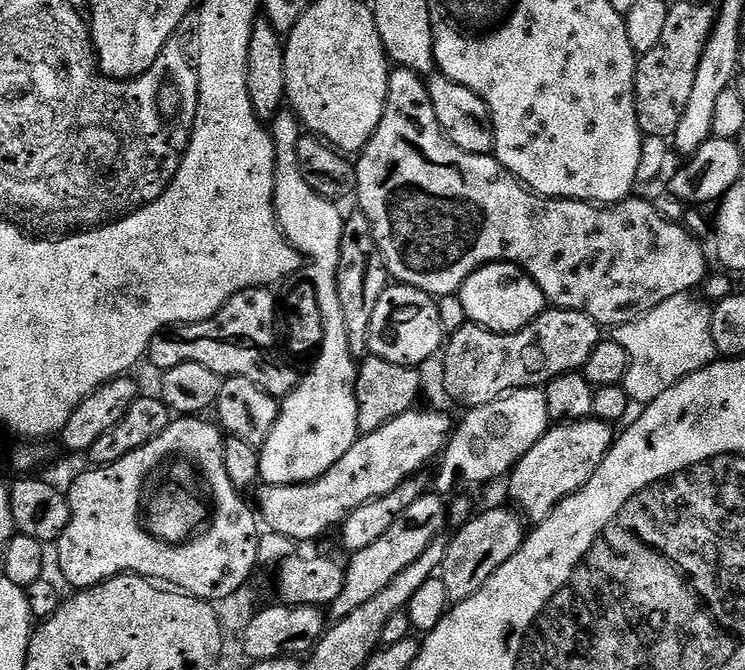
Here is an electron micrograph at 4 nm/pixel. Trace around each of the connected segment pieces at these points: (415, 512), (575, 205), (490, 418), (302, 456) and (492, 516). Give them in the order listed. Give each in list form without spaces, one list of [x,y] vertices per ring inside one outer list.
[[[440,494],[420,496],[418,502],[408,507],[406,514],[402,514],[402,518],[398,518],[398,522],[394,522],[394,526],[390,526],[390,530],[386,530],[382,538],[378,538],[378,542],[366,546],[366,550],[351,553],[349,560],[352,561],[347,561],[344,569],[342,594],[338,594],[336,601],[330,605],[333,621],[346,618],[346,614],[351,614],[358,610],[358,606],[370,602],[370,598],[375,598],[385,586],[390,586],[390,582],[394,582],[394,578],[398,578],[398,574],[402,574],[402,570],[406,570],[410,562],[418,562],[418,558],[422,558],[427,548],[443,533],[440,531],[449,527],[450,508],[446,500],[444,504],[444,500],[445,497]]]
[[[399,66],[393,67],[388,74],[388,101],[384,107],[384,113],[382,114],[382,122],[378,122],[378,130],[374,130],[374,134],[370,138],[368,145],[364,147],[364,151],[359,153],[358,159],[355,161],[356,165],[356,191],[354,193],[355,199],[360,199],[358,204],[359,211],[363,212],[366,218],[370,218],[370,226],[374,230],[374,238],[378,242],[378,246],[382,250],[382,258],[386,262],[388,267],[388,275],[393,281],[401,284],[408,284],[411,288],[417,288],[423,292],[427,292],[429,296],[433,298],[439,298],[442,296],[454,296],[459,293],[460,288],[466,282],[466,278],[470,278],[470,274],[475,272],[478,268],[483,268],[485,264],[503,264],[505,262],[510,264],[517,264],[519,268],[523,268],[525,274],[537,284],[542,290],[545,301],[551,307],[565,308],[566,310],[578,310],[582,314],[586,314],[590,318],[594,318],[594,322],[603,326],[605,329],[615,330],[622,324],[629,324],[631,320],[639,320],[641,316],[645,316],[650,310],[654,310],[662,302],[666,302],[666,298],[674,298],[678,294],[683,292],[691,293],[693,290],[699,289],[701,285],[707,281],[710,275],[710,269],[708,269],[708,260],[704,257],[704,248],[699,244],[697,237],[690,234],[689,229],[685,227],[683,223],[675,224],[672,220],[667,220],[662,213],[656,212],[656,208],[648,200],[636,200],[637,198],[629,198],[623,200],[621,204],[614,204],[611,206],[597,206],[590,204],[586,200],[553,200],[547,196],[538,196],[531,188],[525,188],[515,176],[511,176],[509,172],[503,168],[499,162],[496,161],[495,155],[489,154],[487,156],[475,156],[470,154],[466,150],[462,150],[458,146],[454,146],[454,142],[448,140],[448,135],[442,130],[442,126],[438,122],[438,114],[434,114],[434,106],[430,104],[430,94],[428,93],[428,86],[425,77],[419,72],[412,72],[408,68],[401,68]]]
[[[520,388],[501,396],[499,400],[490,402],[486,406],[469,408],[463,413],[464,421],[455,425],[454,431],[439,457],[440,469],[436,472],[435,491],[440,494],[456,492],[467,484],[488,484],[491,480],[507,477],[515,468],[516,463],[528,453],[539,440],[547,434],[550,421],[546,410],[546,394],[544,388]]]
[[[281,110],[270,122],[272,140],[276,143],[276,173],[274,174],[274,206],[276,220],[285,238],[290,241],[301,257],[308,256],[312,261],[303,265],[308,276],[316,280],[316,292],[320,292],[320,305],[324,307],[324,320],[328,320],[328,340],[323,340],[322,346],[315,353],[316,361],[312,369],[303,373],[296,389],[283,397],[280,404],[280,417],[276,419],[274,430],[270,430],[270,438],[258,450],[260,453],[260,480],[264,484],[306,484],[324,476],[338,458],[354,446],[361,435],[358,426],[358,398],[356,397],[357,357],[350,350],[350,342],[346,338],[346,318],[342,318],[342,302],[338,302],[338,282],[336,267],[340,261],[340,243],[342,230],[346,219],[345,213],[340,213],[341,205],[335,200],[327,200],[318,190],[310,190],[310,182],[302,174],[302,166],[298,166],[298,142],[302,135],[300,119],[290,110]]]
[[[492,508],[481,516],[473,515],[468,523],[459,525],[457,532],[460,533],[449,541],[444,565],[438,573],[438,579],[446,586],[449,601],[459,602],[473,596],[524,545],[525,517],[519,511],[508,508]]]

